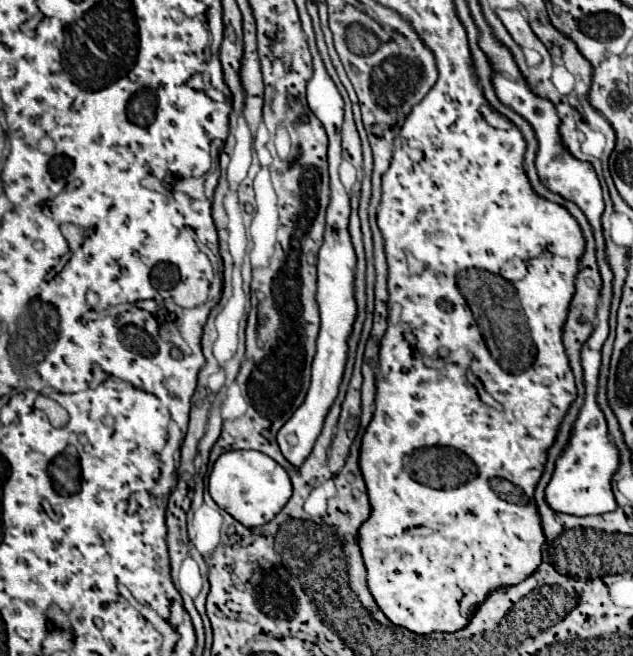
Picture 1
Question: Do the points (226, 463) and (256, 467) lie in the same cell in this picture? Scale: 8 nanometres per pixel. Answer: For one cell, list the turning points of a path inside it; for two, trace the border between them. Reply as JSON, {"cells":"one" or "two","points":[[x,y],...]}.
{"cells":"one","points":[[242,468]]}

